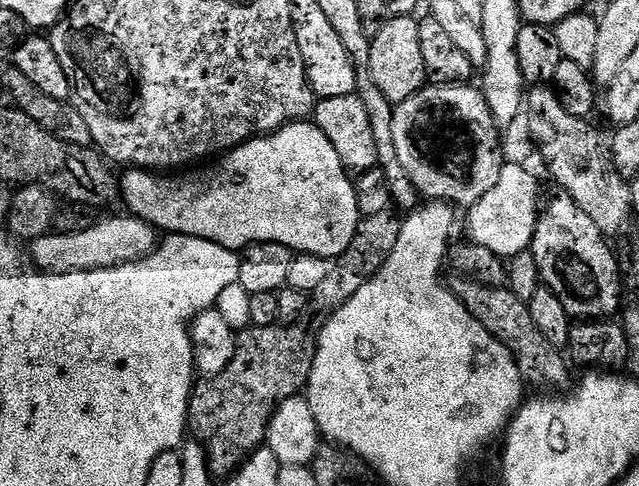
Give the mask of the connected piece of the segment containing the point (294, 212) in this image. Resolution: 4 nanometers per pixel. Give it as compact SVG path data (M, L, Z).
M314 122L286 124L278 132L246 140L222 158L182 174L160 174L132 167L124 172L127 173L119 180L119 190L130 215L139 217L160 233L205 238L232 250L242 250L251 244L283 244L296 254L334 258L349 250L349 242L353 242L361 219L352 177L341 158L337 158L333 142L321 134Z

